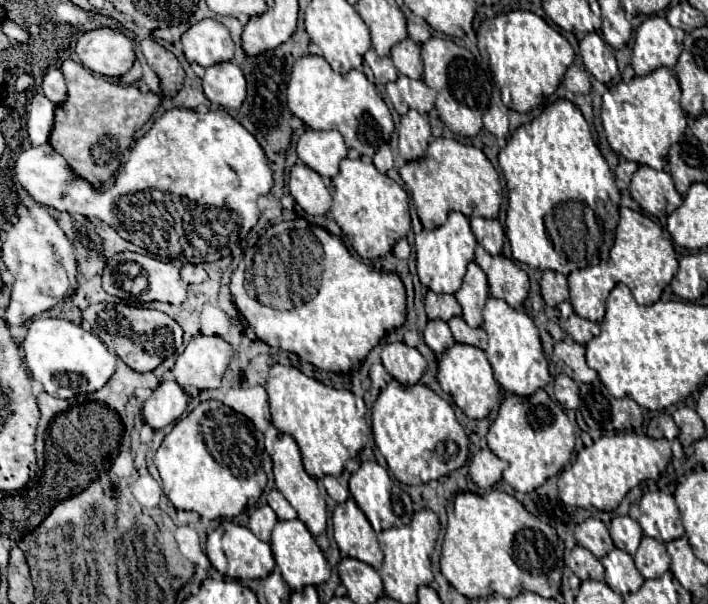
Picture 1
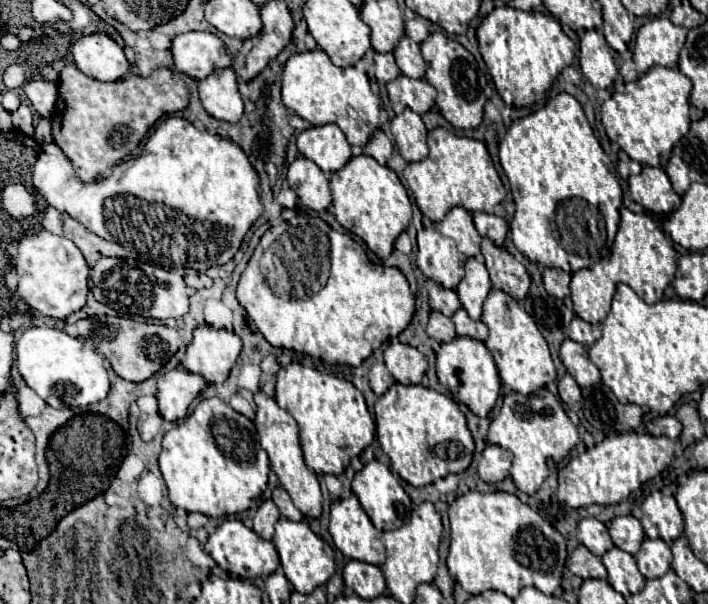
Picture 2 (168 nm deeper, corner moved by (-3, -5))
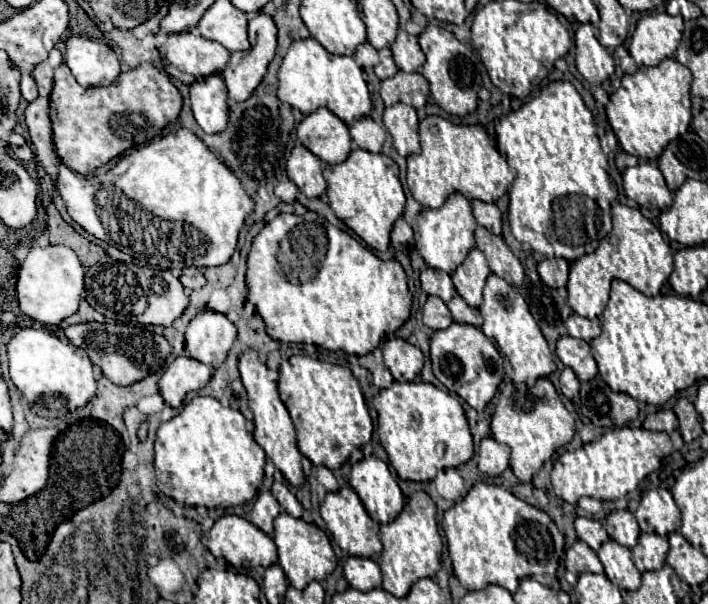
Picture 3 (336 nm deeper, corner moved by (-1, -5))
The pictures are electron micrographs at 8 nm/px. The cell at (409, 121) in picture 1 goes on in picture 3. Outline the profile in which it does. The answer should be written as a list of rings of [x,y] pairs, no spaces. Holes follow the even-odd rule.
[[[396,103],[384,111],[384,125],[394,139],[394,147],[402,157],[420,153],[416,109]]]

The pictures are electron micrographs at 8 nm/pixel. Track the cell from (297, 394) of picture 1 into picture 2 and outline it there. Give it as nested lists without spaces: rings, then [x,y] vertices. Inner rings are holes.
[[[290,363],[286,367],[280,367],[278,371],[276,401],[296,419],[300,427],[300,445],[304,451],[306,465],[312,467],[318,475],[326,475],[326,473],[340,475],[353,457],[359,457],[367,447],[372,446],[376,432],[375,421],[366,407],[364,395],[350,381],[320,373],[318,369],[312,367],[302,367],[300,363]]]

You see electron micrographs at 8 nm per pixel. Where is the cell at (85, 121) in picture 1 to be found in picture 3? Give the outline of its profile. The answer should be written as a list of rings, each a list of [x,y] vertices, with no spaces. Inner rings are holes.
[[[62,63],[54,71],[54,81],[56,83],[50,95],[50,119],[52,119],[52,129],[54,129],[54,147],[62,163],[66,163],[72,171],[80,175],[88,175],[90,171],[118,157],[120,153],[154,139],[168,123],[178,119],[178,113],[182,109],[182,95],[176,89],[176,85],[170,81],[168,73],[158,71],[150,63],[140,63],[136,69],[120,73],[118,79],[106,87],[82,87],[74,79],[70,67]]]

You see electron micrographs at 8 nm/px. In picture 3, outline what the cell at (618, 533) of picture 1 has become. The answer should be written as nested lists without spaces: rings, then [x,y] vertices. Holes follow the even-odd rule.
[[[628,509],[610,513],[604,525],[606,525],[606,531],[612,541],[616,541],[628,549],[632,549],[638,543],[640,527],[636,523],[636,517]]]

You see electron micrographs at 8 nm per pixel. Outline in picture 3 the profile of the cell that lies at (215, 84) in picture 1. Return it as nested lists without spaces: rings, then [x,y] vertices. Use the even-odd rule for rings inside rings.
[[[214,73],[190,85],[192,113],[206,133],[220,133],[228,125],[228,89],[222,75]]]

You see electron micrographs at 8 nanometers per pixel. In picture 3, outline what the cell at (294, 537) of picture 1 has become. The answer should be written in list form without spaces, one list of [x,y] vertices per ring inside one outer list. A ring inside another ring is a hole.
[[[280,513],[274,523],[274,543],[278,547],[278,561],[284,569],[292,587],[306,587],[310,581],[326,579],[336,567],[336,555],[330,545],[330,539],[316,525],[310,525],[302,519],[294,519],[288,513]]]

